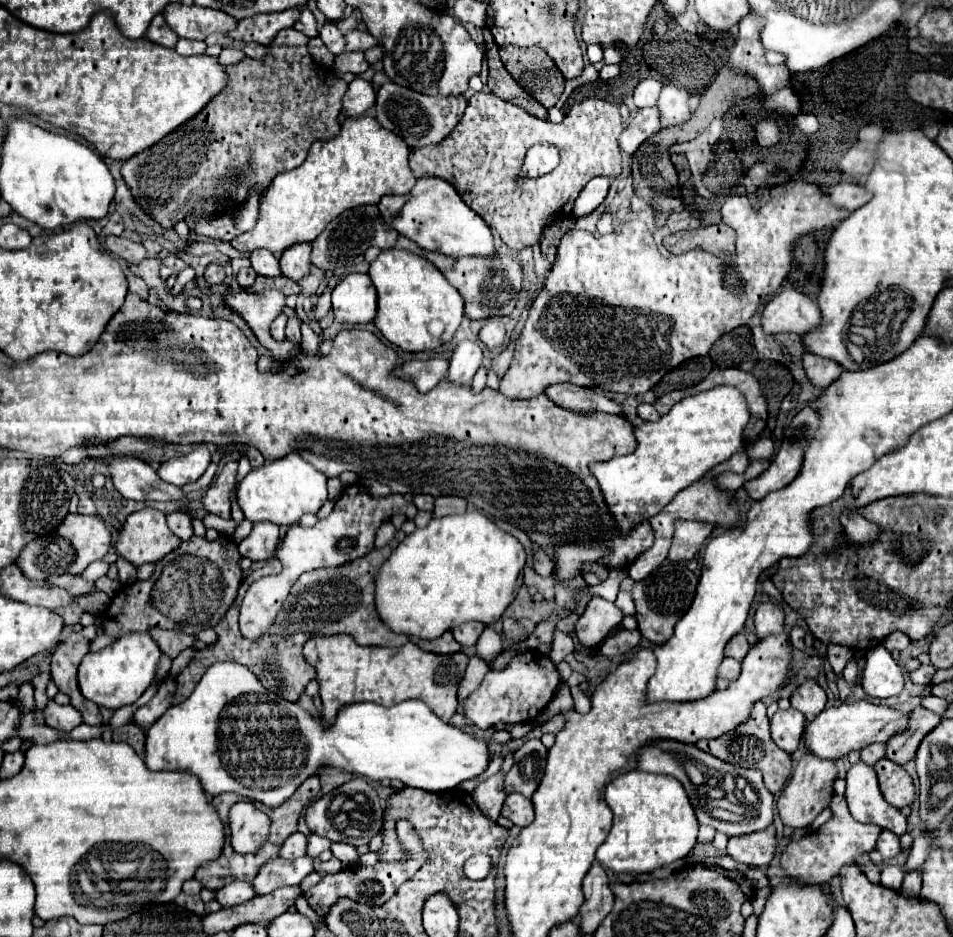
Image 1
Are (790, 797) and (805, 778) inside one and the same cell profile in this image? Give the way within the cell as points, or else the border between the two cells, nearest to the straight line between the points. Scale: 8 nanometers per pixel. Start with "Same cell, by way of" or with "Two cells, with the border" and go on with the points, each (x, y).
Same cell, by way of (801, 790)

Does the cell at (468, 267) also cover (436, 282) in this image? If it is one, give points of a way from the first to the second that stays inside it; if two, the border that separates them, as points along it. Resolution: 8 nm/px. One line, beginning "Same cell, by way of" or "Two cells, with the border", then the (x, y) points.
Two cells, with the border (424, 255), (426, 259), (429, 259), (446, 276), (446, 279), (462, 296), (465, 317)

